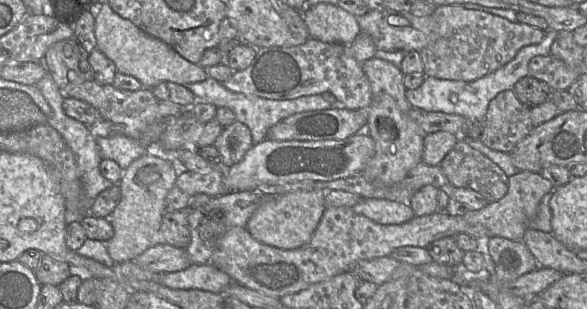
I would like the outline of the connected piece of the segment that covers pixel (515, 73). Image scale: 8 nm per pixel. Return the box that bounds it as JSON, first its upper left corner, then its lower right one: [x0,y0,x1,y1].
[406,29,558,123]

